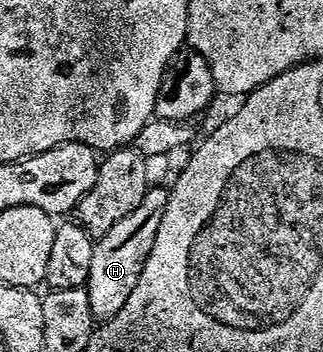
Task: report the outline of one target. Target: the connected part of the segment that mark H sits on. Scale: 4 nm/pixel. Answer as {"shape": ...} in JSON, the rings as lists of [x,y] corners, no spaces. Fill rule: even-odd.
{"shape":[[[152,187],[140,208],[127,219],[121,220],[107,236],[96,243],[91,276],[85,288],[91,299],[92,316],[96,323],[104,324],[117,318],[138,287],[163,224],[169,195],[168,189]]]}

